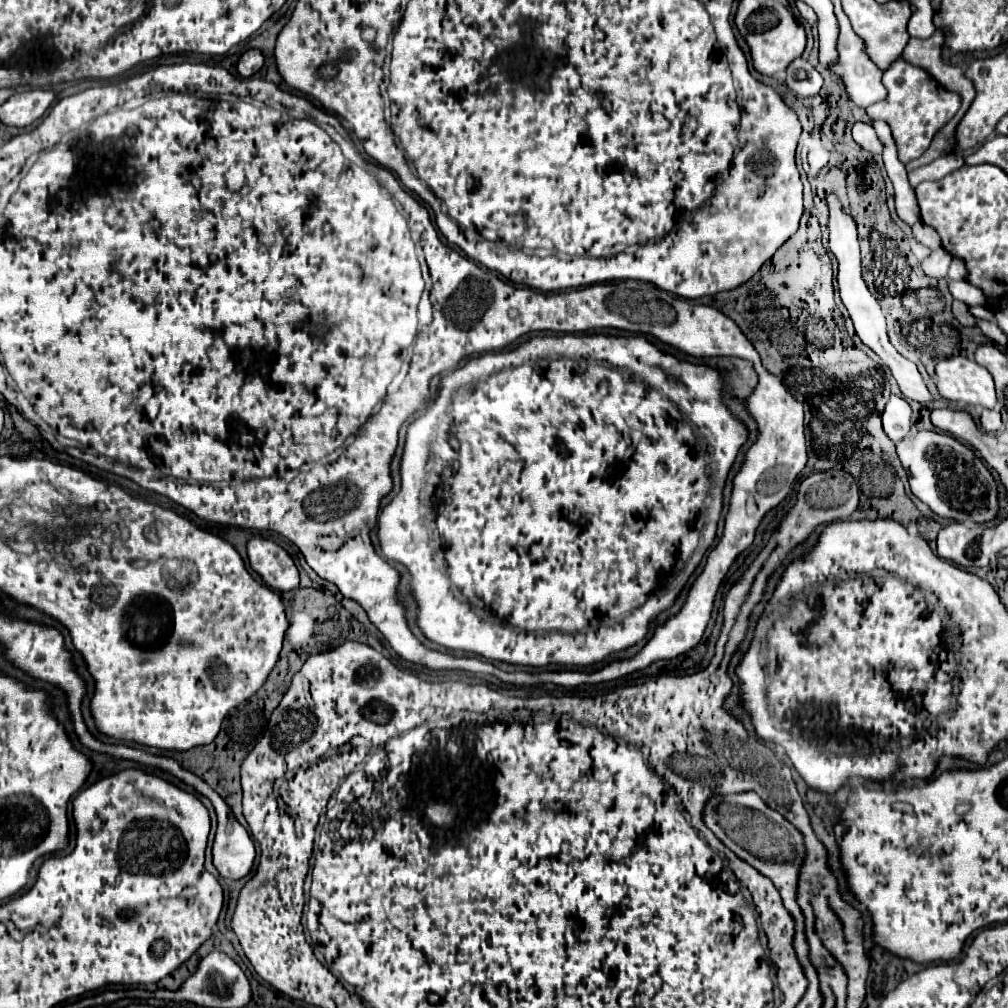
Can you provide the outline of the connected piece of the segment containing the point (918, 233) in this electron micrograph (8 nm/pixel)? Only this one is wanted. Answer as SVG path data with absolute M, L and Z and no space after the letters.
M916 223L916 225L912 225L912 231L914 231L914 237L916 237L920 243L924 243L926 247L930 247L930 249L940 247L940 237L938 237L936 229L932 229L930 225Z

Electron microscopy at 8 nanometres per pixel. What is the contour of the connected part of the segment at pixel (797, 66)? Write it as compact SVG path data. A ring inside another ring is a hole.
M802 57L790 63L788 75L786 75L786 85L800 97L812 97L820 91L822 87L822 75Z

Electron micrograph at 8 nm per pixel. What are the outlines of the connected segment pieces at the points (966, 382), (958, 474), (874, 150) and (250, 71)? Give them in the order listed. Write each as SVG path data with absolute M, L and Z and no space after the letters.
M966 357L942 359L936 365L938 393L948 401L964 401L968 405L980 405L986 409L996 407L996 393L992 375Z
M918 431L896 443L898 457L908 473L912 493L936 515L966 525L984 525L998 515L998 483L976 453L946 433Z
M858 121L858 123L852 127L852 135L854 135L854 141L856 141L864 151L868 151L870 155L880 155L880 153L882 153L884 145L882 145L882 141L878 139L876 131L874 131L868 123Z
M248 49L246 53L242 53L238 61L238 73L242 77L252 77L262 69L262 65L264 65L264 55L258 49Z

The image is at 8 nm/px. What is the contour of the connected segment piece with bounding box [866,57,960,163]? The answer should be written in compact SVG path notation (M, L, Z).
M898 57L886 69L884 85L888 89L888 97L866 107L866 113L870 119L882 119L890 125L892 137L898 147L898 159L902 163L910 163L930 147L934 135L956 115L956 111L960 109L960 95L956 91L944 89L930 73L908 63L902 57Z

